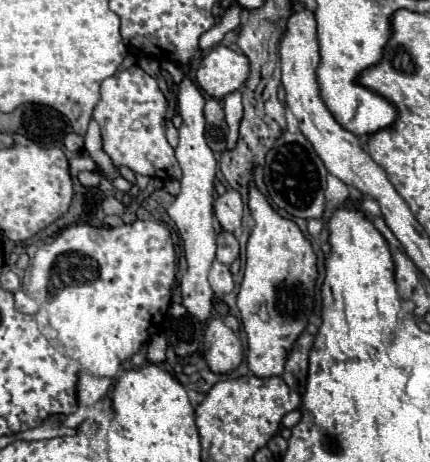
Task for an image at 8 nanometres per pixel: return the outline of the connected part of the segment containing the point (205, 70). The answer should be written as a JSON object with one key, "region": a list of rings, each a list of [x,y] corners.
{"region":[[[218,44],[200,58],[194,78],[208,96],[220,100],[230,92],[242,88],[248,72],[250,66],[244,54],[236,54],[230,48]]]}

